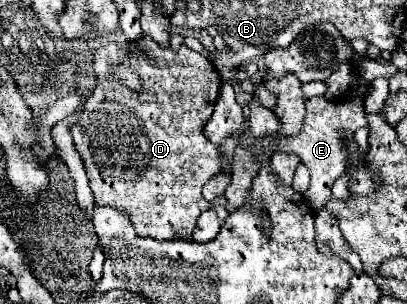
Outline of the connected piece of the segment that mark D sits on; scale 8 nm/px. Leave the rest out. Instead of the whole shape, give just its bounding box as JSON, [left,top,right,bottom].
[71,36,225,240]

